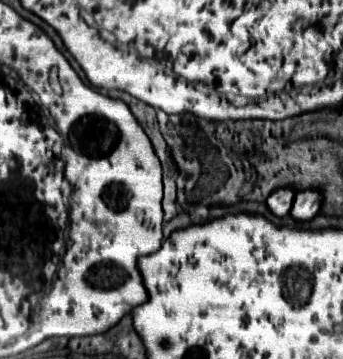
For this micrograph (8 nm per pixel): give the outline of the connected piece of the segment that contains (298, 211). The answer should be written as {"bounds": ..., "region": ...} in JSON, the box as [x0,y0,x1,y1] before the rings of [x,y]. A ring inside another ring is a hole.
{"bounds":[290,189,322,221],"region":[[[316,189],[316,191],[298,191],[290,215],[298,221],[308,221],[320,211],[320,205],[322,205],[322,191],[320,189]]]}

